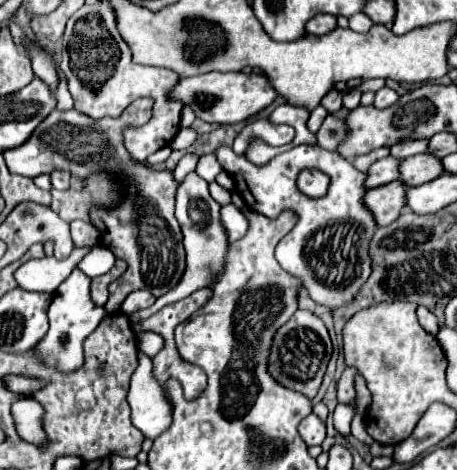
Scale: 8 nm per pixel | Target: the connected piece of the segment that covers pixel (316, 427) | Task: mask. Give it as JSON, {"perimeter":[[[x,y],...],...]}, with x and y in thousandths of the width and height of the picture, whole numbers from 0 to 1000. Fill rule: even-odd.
{"perimeter":[[[681,879],[676,887],[667,887],[654,904],[654,926],[663,930],[663,938],[681,951],[681,947],[702,947],[711,934],[711,904],[702,900],[702,891]]]}

